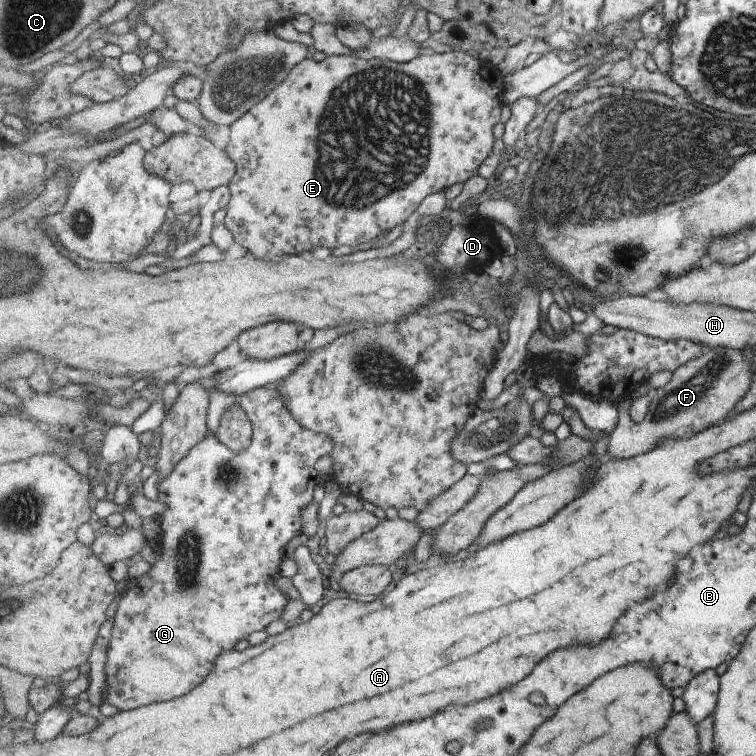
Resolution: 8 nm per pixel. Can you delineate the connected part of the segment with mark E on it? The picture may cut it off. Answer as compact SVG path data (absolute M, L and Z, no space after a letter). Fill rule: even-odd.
M455 51L450 53L420 54L406 63L398 63L387 59L365 59L357 55L326 57L317 62L312 58L302 60L290 77L267 98L264 98L255 110L239 117L229 128L231 129L230 145L227 154L235 158L237 176L231 181L231 197L227 215L223 224L231 232L234 240L244 247L248 254L253 254L262 261L278 262L282 256L303 255L303 252L327 246L361 246L365 242L376 241L391 228L405 223L417 212L420 204L430 194L451 188L455 182L467 182L479 174L483 162L491 156L495 144L495 124L501 122L503 114L504 77L497 67L489 65L471 54Z

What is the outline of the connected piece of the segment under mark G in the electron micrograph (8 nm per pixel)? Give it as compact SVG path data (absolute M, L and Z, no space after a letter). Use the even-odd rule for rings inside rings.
M275 384L273 386L259 387L251 392L237 395L226 394L226 392L215 387L210 396L207 436L203 440L200 440L189 451L189 454L177 464L176 469L158 485L157 500L166 504L166 509L161 514L162 520L160 522L162 537L158 539L158 546L154 552L159 558L151 564L149 572L138 579L129 581L128 589L121 597L118 609L114 614L112 635L109 647L107 648L105 670L103 670L105 672L103 701L119 706L121 710L133 710L133 708L139 708L143 704L147 706L147 704L153 704L153 702L159 702L159 700L171 700L171 698L177 698L177 696L185 696L191 690L195 690L209 676L209 672L213 670L215 660L217 660L217 656L221 652L233 650L235 644L241 638L247 638L255 630L264 631L273 620L282 619L282 614L286 606L292 600L285 598L283 592L277 586L277 580L282 576L281 562L283 562L283 556L285 556L285 548L297 536L297 532L302 532L301 514L303 514L305 506L313 503L313 490L317 486L320 486L320 483L324 482L319 477L319 472L315 470L315 464L317 464L319 458L333 453L336 444L331 435L318 433L304 427L290 411L286 398L279 392L278 388L279 386ZM232 402L240 404L253 426L250 445L241 452L233 452L231 448L227 448L225 444L221 444L221 440L217 438L217 430L221 426L221 416L223 416L223 412L229 408Z

